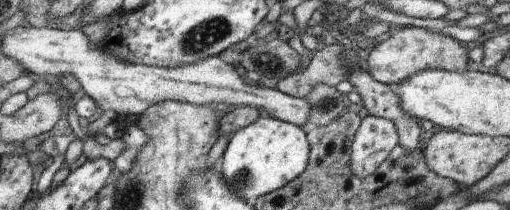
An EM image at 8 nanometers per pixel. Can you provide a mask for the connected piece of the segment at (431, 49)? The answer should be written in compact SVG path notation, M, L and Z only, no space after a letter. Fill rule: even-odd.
M415 27L400 29L392 35L387 35L387 39L379 41L367 56L364 68L375 81L389 87L409 79L417 71L427 69L465 71L471 67L468 52L461 47L460 42L439 31Z

